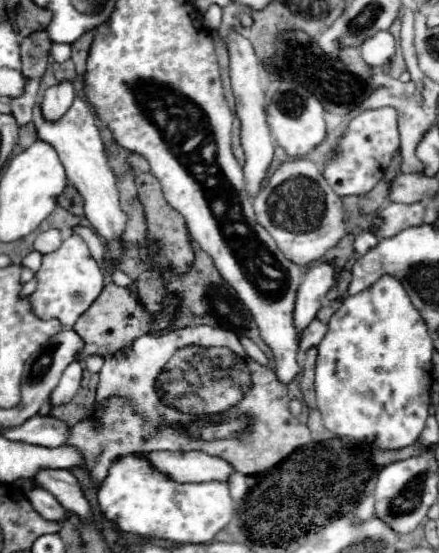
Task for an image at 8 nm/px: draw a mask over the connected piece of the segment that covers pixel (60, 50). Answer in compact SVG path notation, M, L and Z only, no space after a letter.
M54 44L52 58L54 62L66 62L70 58L70 44Z

